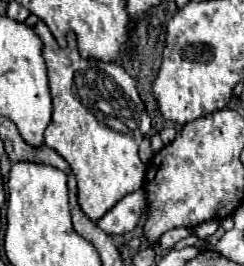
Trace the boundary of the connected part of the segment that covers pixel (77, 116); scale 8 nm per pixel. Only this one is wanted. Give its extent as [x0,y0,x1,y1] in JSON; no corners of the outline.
[34,20,150,220]

